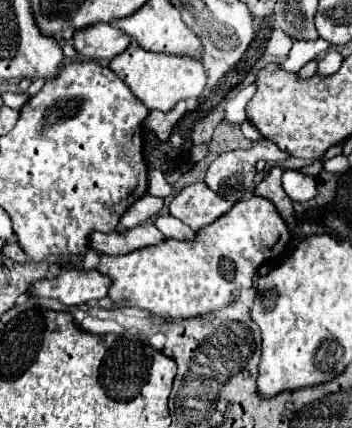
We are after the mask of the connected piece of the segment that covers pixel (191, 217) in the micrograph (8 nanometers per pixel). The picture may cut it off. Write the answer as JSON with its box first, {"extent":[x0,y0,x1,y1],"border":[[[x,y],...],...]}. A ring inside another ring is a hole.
{"extent":[169,182,233,232],"border":[[[197,182],[181,188],[173,196],[169,204],[169,214],[179,218],[197,232],[215,222],[217,218],[221,218],[231,206],[233,202],[209,190],[205,182]]]}

